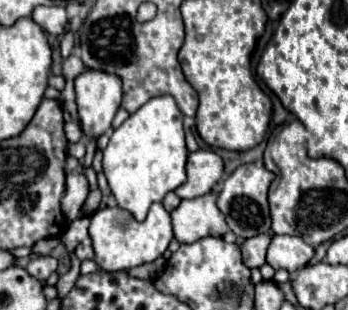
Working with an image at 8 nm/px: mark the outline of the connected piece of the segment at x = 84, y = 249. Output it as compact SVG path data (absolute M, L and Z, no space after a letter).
M84 239L84 241L74 249L74 253L78 255L80 261L84 261L84 259L94 259L94 249L92 249L90 239Z

